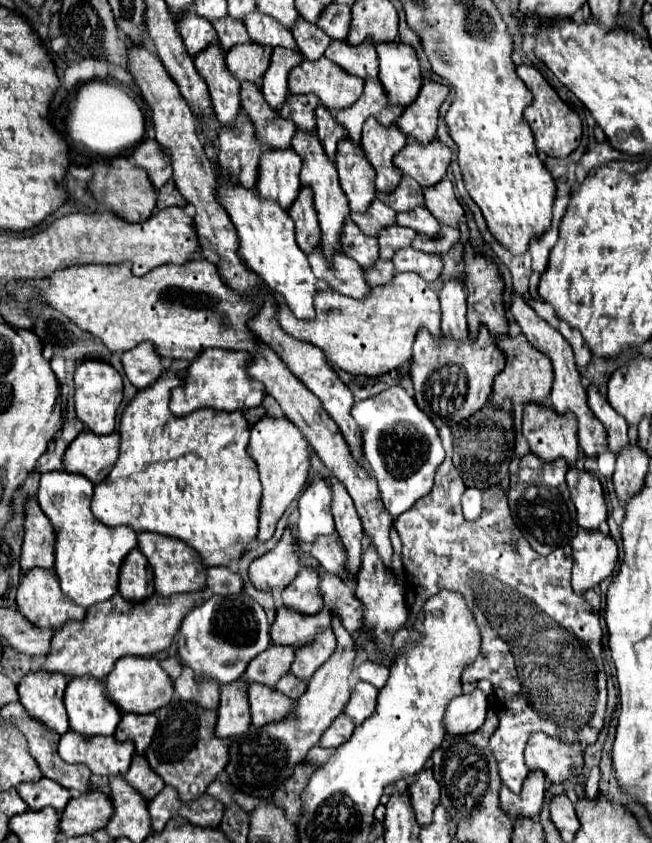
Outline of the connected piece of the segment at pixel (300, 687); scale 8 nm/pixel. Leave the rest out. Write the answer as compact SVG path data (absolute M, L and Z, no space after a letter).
M287 673L287 675L275 685L275 691L287 695L291 701L297 701L297 699L305 693L305 687L307 687L307 683L299 681L299 679L295 679L291 673Z

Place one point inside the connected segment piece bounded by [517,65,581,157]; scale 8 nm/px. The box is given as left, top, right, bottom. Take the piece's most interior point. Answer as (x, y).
(557, 128)

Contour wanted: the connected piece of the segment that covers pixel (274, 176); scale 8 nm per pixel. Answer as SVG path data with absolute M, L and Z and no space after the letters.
M265 151L261 155L261 163L259 163L259 179L257 179L257 187L255 187L257 195L261 199L275 201L281 209L287 211L301 191L301 167L302 159L299 155L295 155L295 151Z

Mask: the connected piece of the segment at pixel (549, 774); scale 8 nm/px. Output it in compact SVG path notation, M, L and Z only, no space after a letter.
M533 733L527 741L525 763L531 771L543 771L549 783L563 785L583 771L583 751L579 745L559 743L545 733Z

